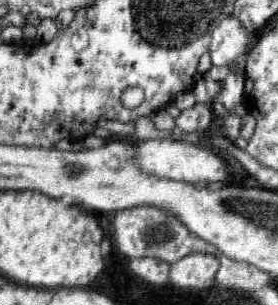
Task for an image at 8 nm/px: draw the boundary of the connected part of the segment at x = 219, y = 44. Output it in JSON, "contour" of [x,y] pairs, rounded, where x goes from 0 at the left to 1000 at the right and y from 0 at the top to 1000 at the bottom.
{"contour":[[[838,52],[806,59],[766,98],[755,131],[755,184],[773,216],[817,216],[867,177],[896,170],[914,128],[874,75]]]}

